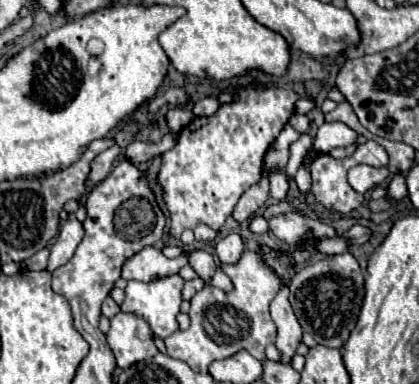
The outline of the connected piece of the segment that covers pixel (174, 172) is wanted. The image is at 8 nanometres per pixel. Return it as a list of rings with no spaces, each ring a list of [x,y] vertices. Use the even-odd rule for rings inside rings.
[[[248,90],[240,92],[240,98],[230,104],[222,104],[220,110],[210,118],[196,118],[192,120],[178,138],[178,144],[162,154],[162,170],[160,170],[160,184],[164,186],[164,200],[170,210],[170,234],[180,238],[186,228],[196,228],[198,224],[208,224],[212,230],[220,230],[224,220],[232,214],[234,204],[248,190],[252,184],[260,180],[262,174],[262,160],[268,152],[270,144],[276,140],[284,124],[294,112],[294,102],[298,96],[290,90]]]

